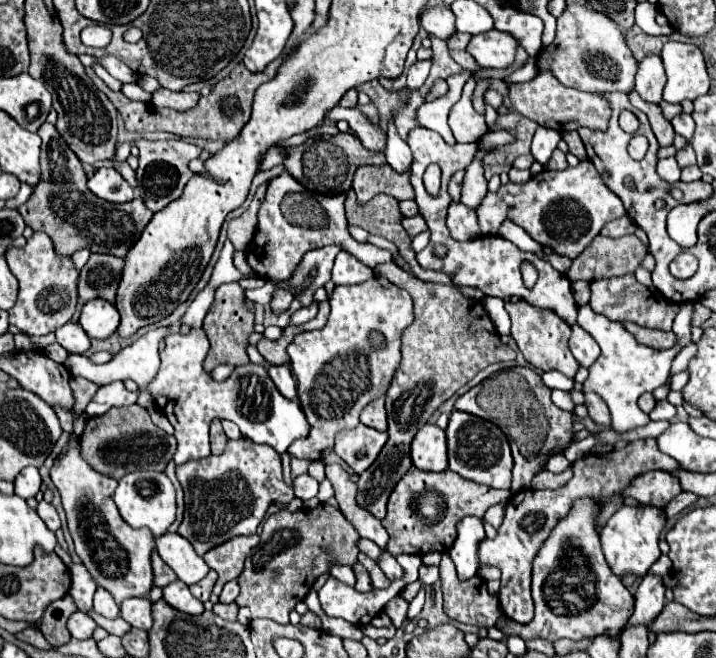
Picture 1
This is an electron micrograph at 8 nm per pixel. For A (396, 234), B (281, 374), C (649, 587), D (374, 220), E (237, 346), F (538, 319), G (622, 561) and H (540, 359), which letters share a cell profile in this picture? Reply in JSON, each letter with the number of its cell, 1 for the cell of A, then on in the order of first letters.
{"A":1,"B":2,"C":3,"D":1,"E":4,"F":5,"G":6,"H":5}

